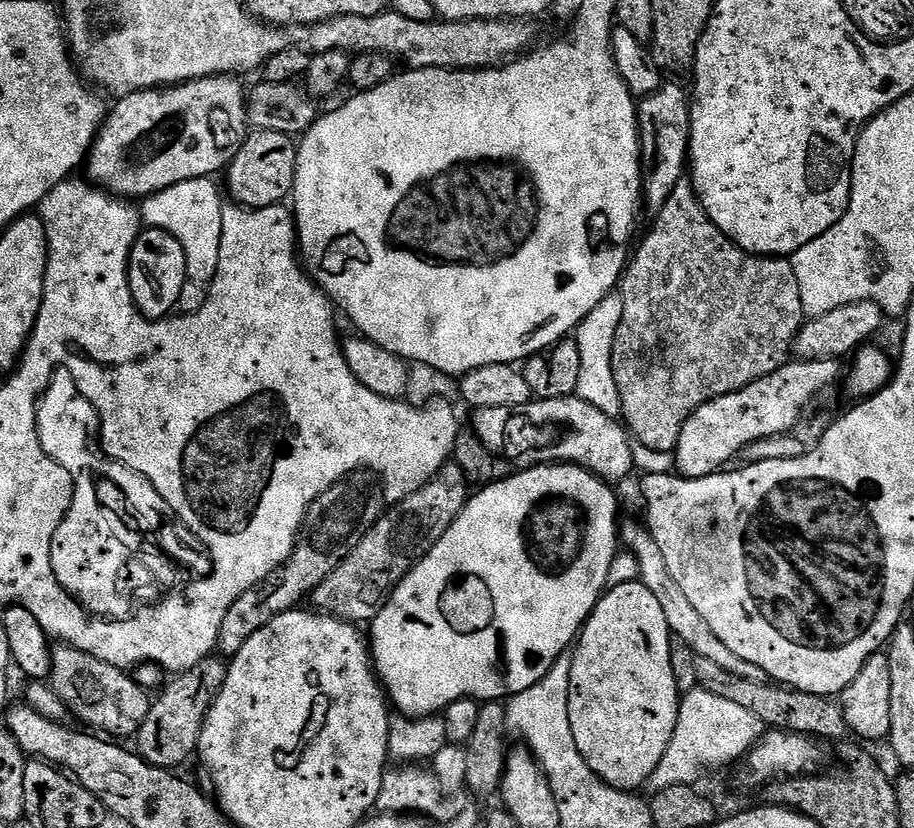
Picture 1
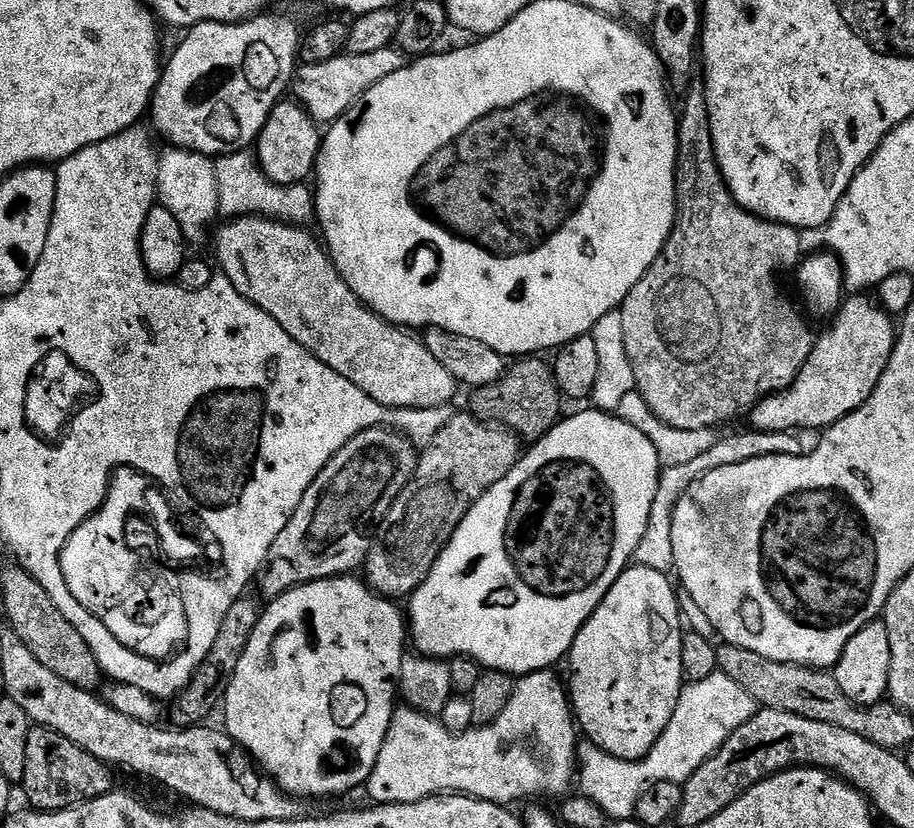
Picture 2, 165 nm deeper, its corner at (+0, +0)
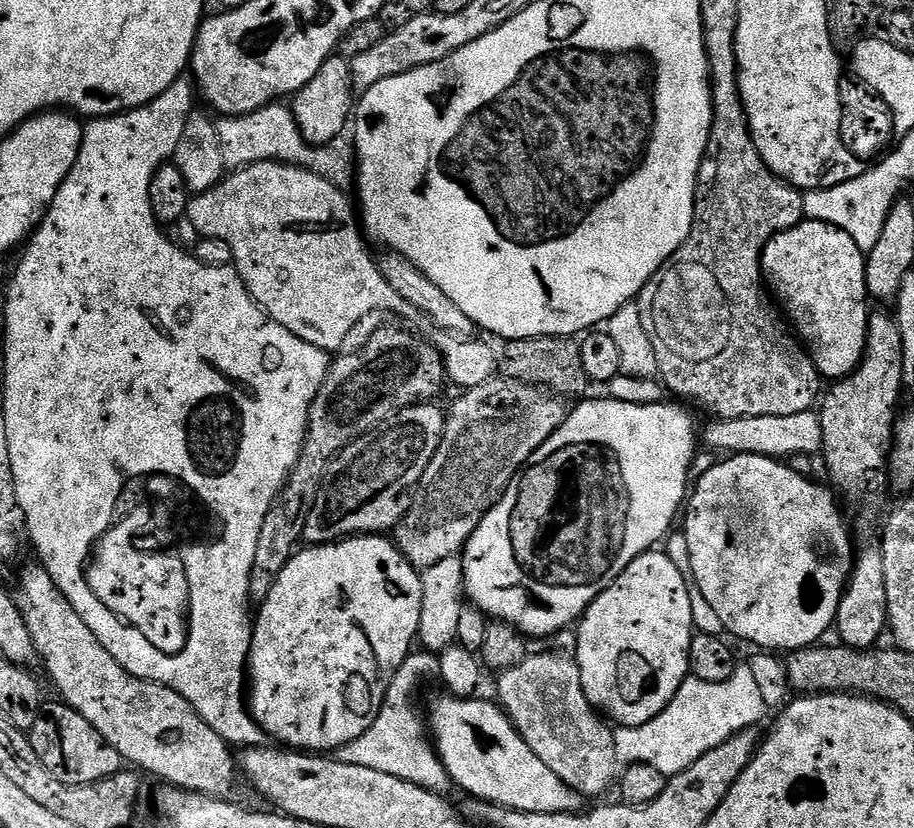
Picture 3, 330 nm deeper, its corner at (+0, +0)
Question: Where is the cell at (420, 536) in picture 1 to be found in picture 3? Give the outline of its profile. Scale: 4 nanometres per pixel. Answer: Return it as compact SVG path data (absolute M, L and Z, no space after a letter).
M507 378L487 380L482 386L474 386L467 389L463 394L460 394L460 397L452 404L452 412L450 408L450 411L447 413L444 423L444 437L438 446L438 454L434 454L434 458L430 458L430 466L426 466L426 474L422 474L420 483L411 497L408 513L401 518L399 524L394 529L394 543L396 547L400 549L401 554L416 569L423 570L435 566L438 562L442 562L443 559L459 557L463 553L464 547L468 545L468 539L474 534L474 530L480 525L484 515L504 497L504 491L520 475L522 469L527 465L529 458L538 450L538 446L542 446L542 442L546 442L550 438L550 434L554 434L558 430L558 426L562 426L562 422L568 417L569 413L569 409L567 407L564 408L564 404L565 401L561 397L543 386L524 384L521 380L510 380Z

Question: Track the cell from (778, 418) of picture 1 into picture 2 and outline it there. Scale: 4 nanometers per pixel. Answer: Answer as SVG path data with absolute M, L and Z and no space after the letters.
M852 294L845 299L839 312L831 317L828 329L815 337L810 358L806 358L806 366L794 378L790 387L781 392L774 392L764 400L758 401L750 409L751 427L758 432L793 432L795 428L814 428L827 430L830 425L846 418L851 412L857 412L874 394L886 366L890 362L890 354L896 345L898 335L897 321L875 299L868 294Z

